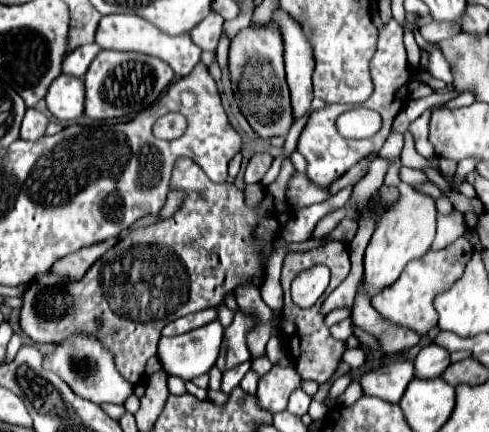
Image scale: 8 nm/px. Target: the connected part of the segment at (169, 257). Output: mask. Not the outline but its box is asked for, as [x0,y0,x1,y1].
[20,158,294,384]

